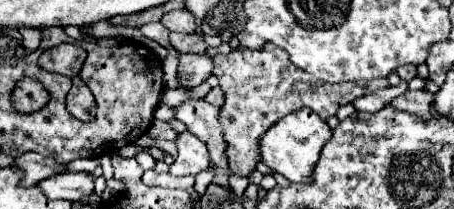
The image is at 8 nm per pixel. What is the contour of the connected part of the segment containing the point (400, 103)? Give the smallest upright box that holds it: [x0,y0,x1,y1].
[392,90,430,120]

